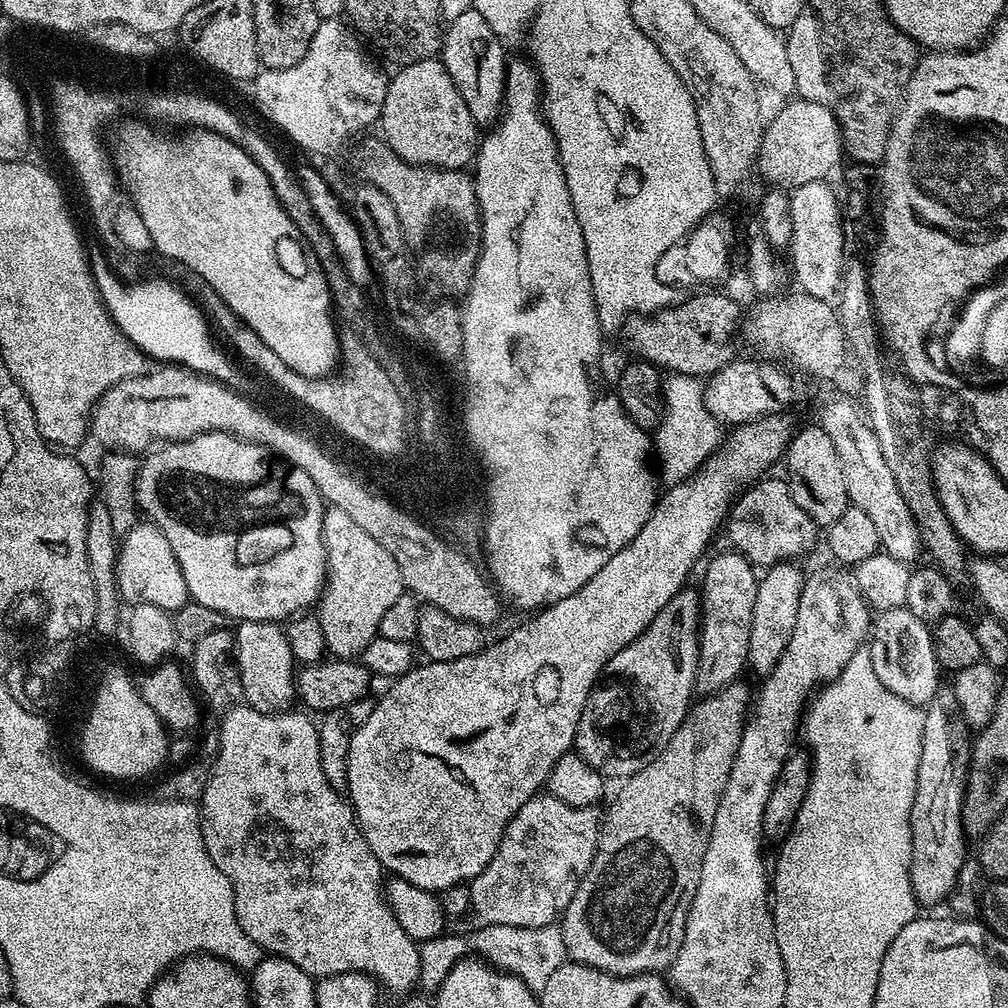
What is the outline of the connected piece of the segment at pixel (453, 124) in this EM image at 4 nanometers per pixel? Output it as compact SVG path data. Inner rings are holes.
M443 59L419 60L403 65L397 72L400 73L388 80L385 104L378 121L378 128L384 131L384 143L394 155L401 156L412 164L421 164L427 168L467 169L476 159L478 125L474 118L470 118L470 110L466 110L466 102L462 102L462 94L458 94L458 86L454 86L454 78L450 78Z

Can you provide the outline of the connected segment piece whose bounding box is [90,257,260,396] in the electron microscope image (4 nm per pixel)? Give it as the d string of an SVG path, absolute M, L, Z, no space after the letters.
M93 257L90 267L96 288L115 324L147 357L190 368L209 379L227 384L241 395L255 396L259 392L259 382L242 374L221 352L210 334L211 327L200 307L176 284L163 278L153 278L154 280L146 282L125 282L108 267L103 257Z

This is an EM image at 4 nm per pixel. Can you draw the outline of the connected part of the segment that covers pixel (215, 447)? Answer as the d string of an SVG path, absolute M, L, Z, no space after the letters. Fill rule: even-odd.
M203 432L188 440L165 443L140 460L136 503L141 513L166 534L166 542L170 542L178 566L182 566L188 595L195 603L210 606L210 610L218 610L236 622L284 622L307 613L308 607L319 601L328 575L323 540L326 501L306 470L281 462L261 444L239 440L229 432Z

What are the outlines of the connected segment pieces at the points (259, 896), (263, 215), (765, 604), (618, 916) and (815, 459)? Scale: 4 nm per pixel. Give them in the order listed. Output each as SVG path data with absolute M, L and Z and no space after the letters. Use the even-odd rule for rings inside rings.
M237 702L221 718L220 753L216 756L216 765L214 763L211 765L208 783L205 784L204 792L200 795L198 801L201 814L200 825L202 828L210 828L210 834L212 834L210 838L214 838L214 836L226 836L234 844L272 844L272 854L268 858L264 854L260 854L260 856L252 854L252 856L244 856L244 858L242 856L240 858L230 858L230 862L228 862L228 856L226 856L224 869L222 869L222 872L226 874L226 878L231 882L232 889L234 890L234 910L238 914L238 926L242 926L242 930L246 930L246 934L250 934L250 938L254 938L254 942L258 942L258 946L263 948L265 953L281 956L290 962L294 962L294 966L298 966L298 970L302 970L307 976L313 978L346 974L347 972L361 972L377 981L381 989L388 991L389 988L394 995L401 995L400 997L403 997L405 994L411 993L413 991L411 988L415 989L420 983L420 949L417 941L412 940L410 934L406 934L406 930L402 930L402 926L398 926L398 918L394 918L388 901L384 898L382 879L380 880L380 875L382 875L380 863L374 854L374 850L370 850L370 846L362 834L360 824L356 821L356 814L352 811L351 803L337 789L331 788L328 784L326 774L322 770L322 758L318 754L318 734L320 733L320 729L317 721L315 719L312 721L311 718L313 719L313 717L307 711L296 711L259 712L248 704ZM266 818L270 822L268 832L264 830L266 828L266 824L264 824L262 830L254 828L254 838L252 838L248 834L250 828L246 830L246 826L250 826L252 820L266 820Z
M132 122L121 134L128 156L122 152L115 154L114 171L129 199L140 204L144 221L152 228L156 244L160 244L159 255L200 274L237 318L298 375L327 377L340 360L333 295L321 265L313 262L308 268L305 241L298 235L295 221L286 213L262 166L222 134L193 128L185 131L185 136L163 136L152 126L140 132L143 126Z
M792 562L774 564L758 580L758 594L754 598L754 618L750 622L747 667L753 668L760 678L768 677L774 670L786 646L790 646L794 625L798 622L798 598L806 576L805 573L800 573L796 566Z
M730 683L722 690L697 699L662 754L658 754L650 766L621 783L624 785L617 790L608 812L606 808L596 857L558 924L569 961L597 968L611 976L643 976L663 973L663 968L664 971L671 969L682 946L688 911L702 878L702 858L706 858L714 814L718 814L720 795L726 790L726 778L750 716L748 688L740 683Z
M812 422L809 428L804 428L801 432L799 429L793 435L791 442L788 443L788 451L782 457L782 464L783 467L788 467L786 483L794 502L798 502L802 510L806 510L806 514L812 519L817 529L826 530L834 522L838 522L842 514L846 514L850 505L846 494L846 482L842 479L842 466L838 466L838 454L834 454L834 446L830 443L826 430L822 430L819 423Z

